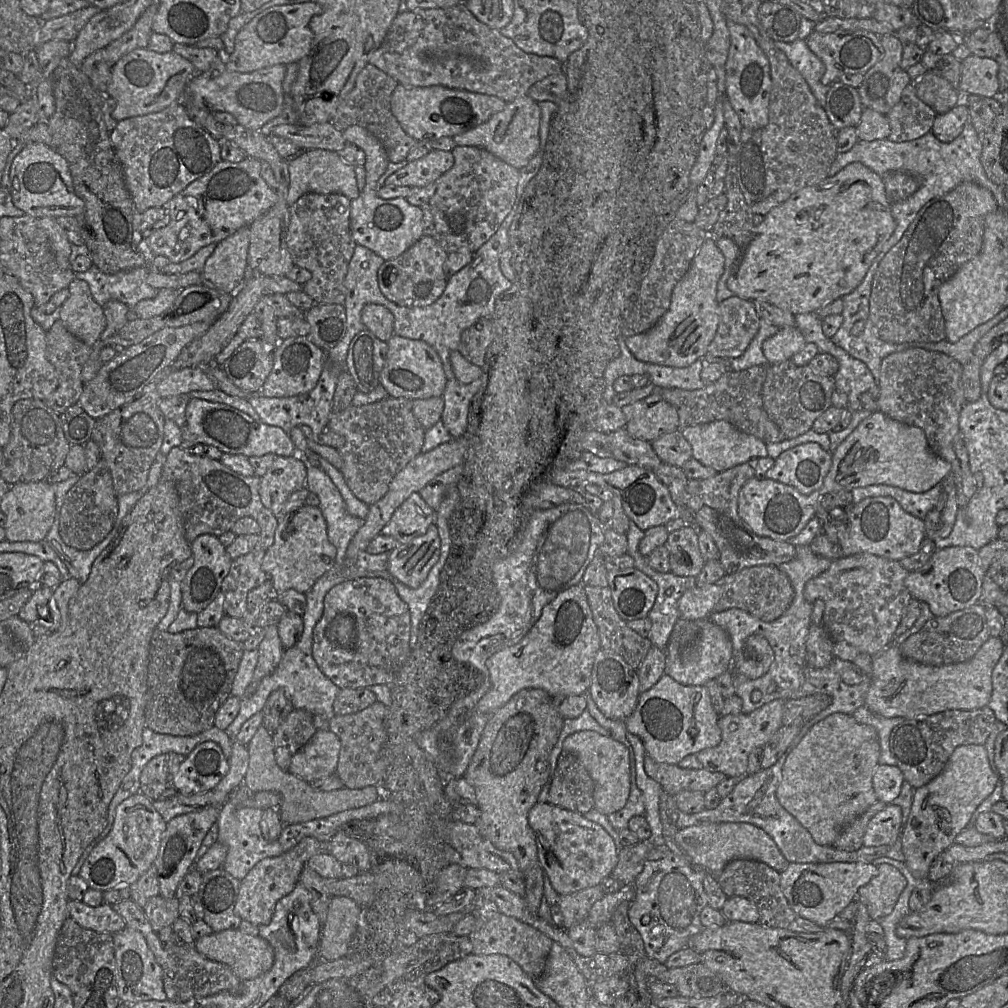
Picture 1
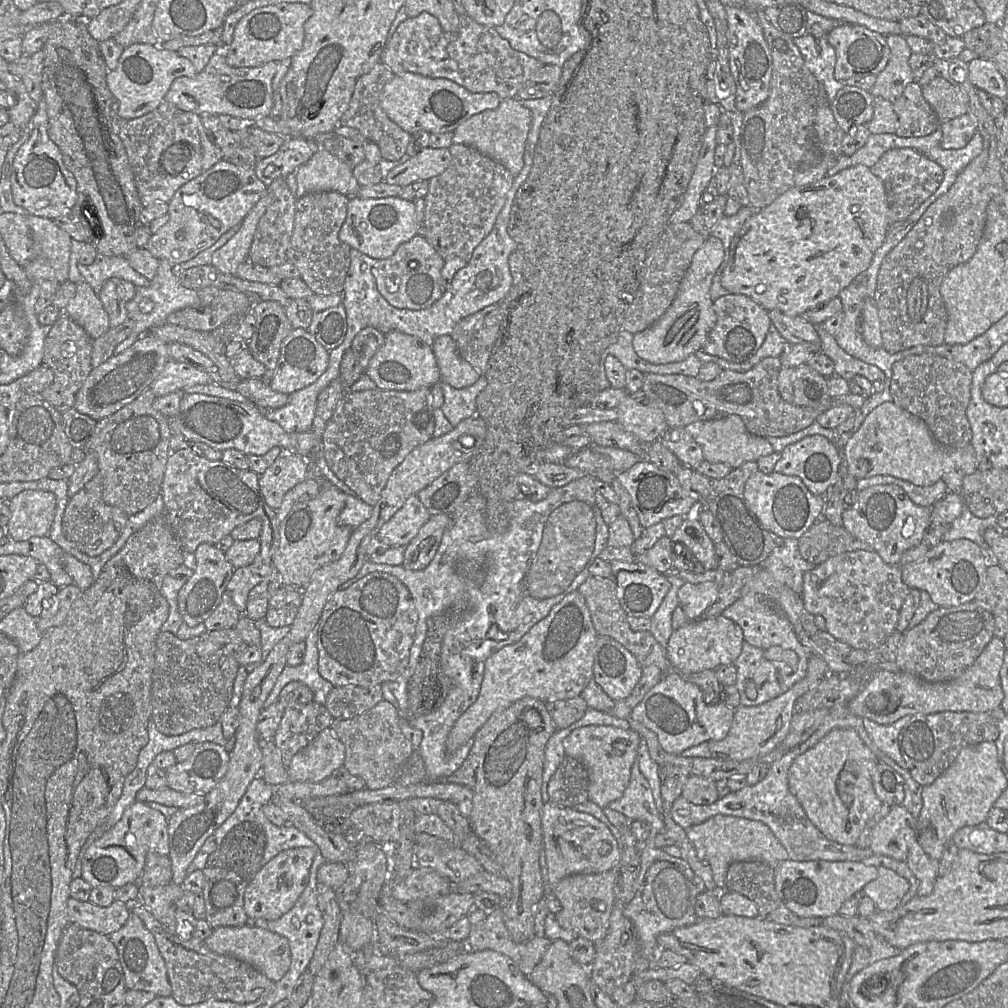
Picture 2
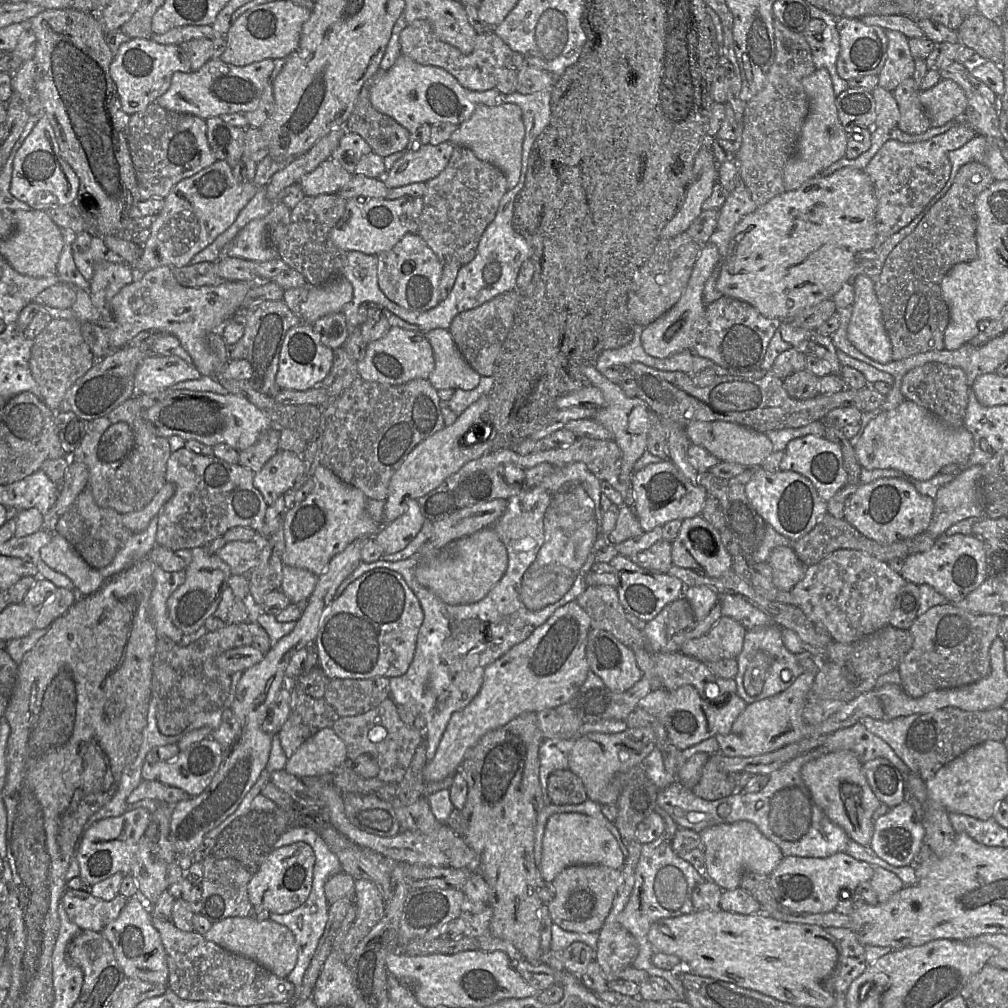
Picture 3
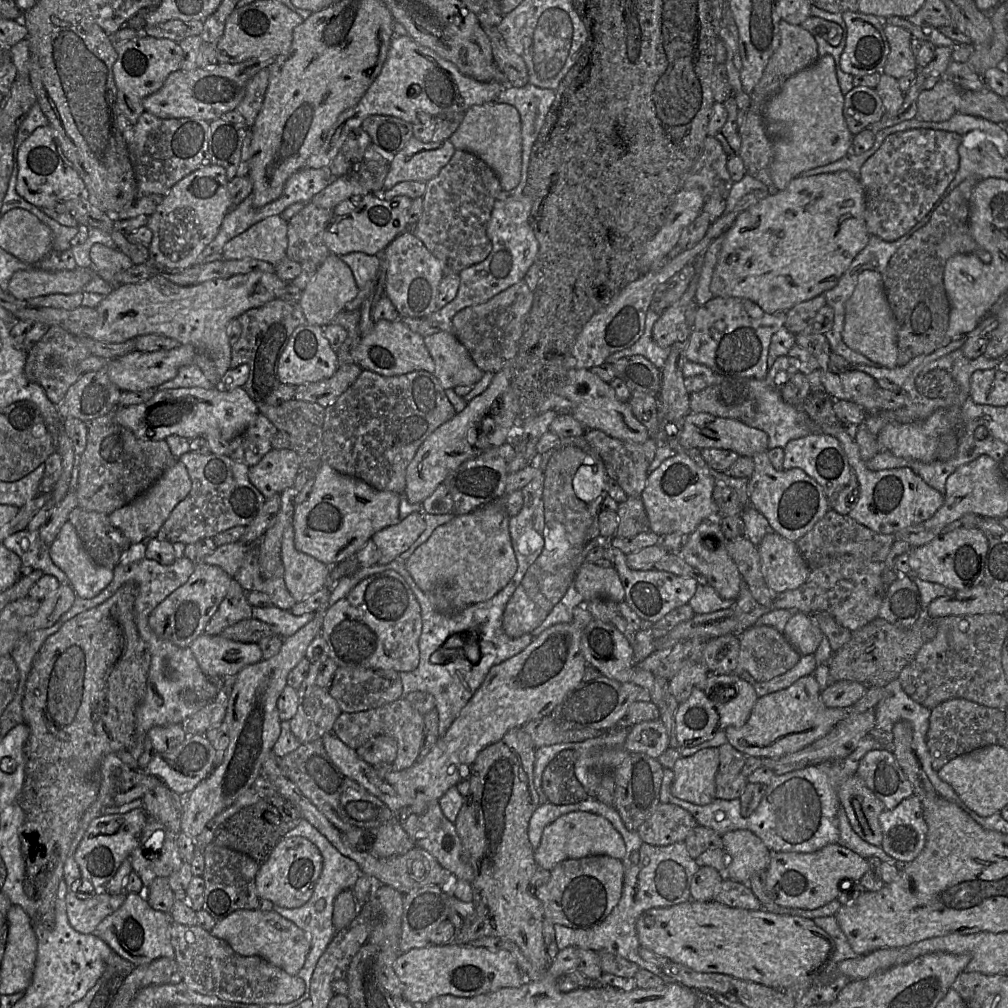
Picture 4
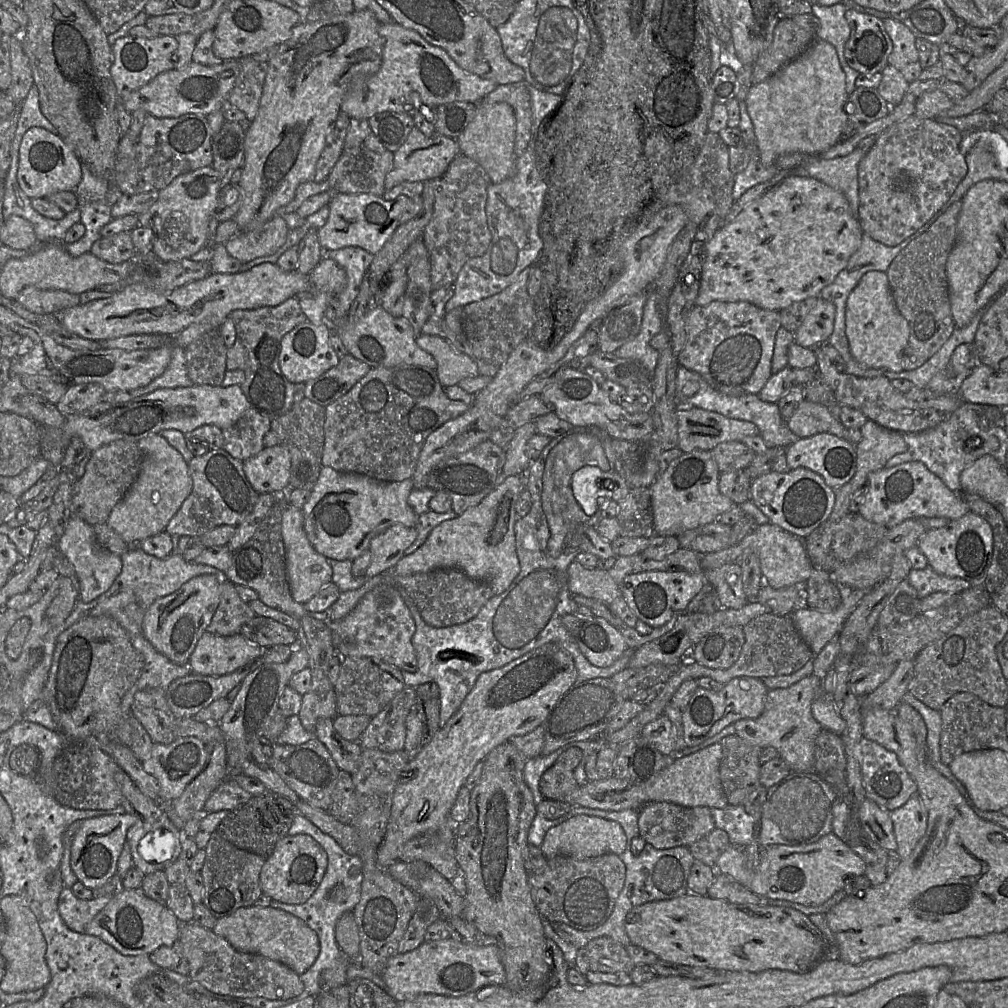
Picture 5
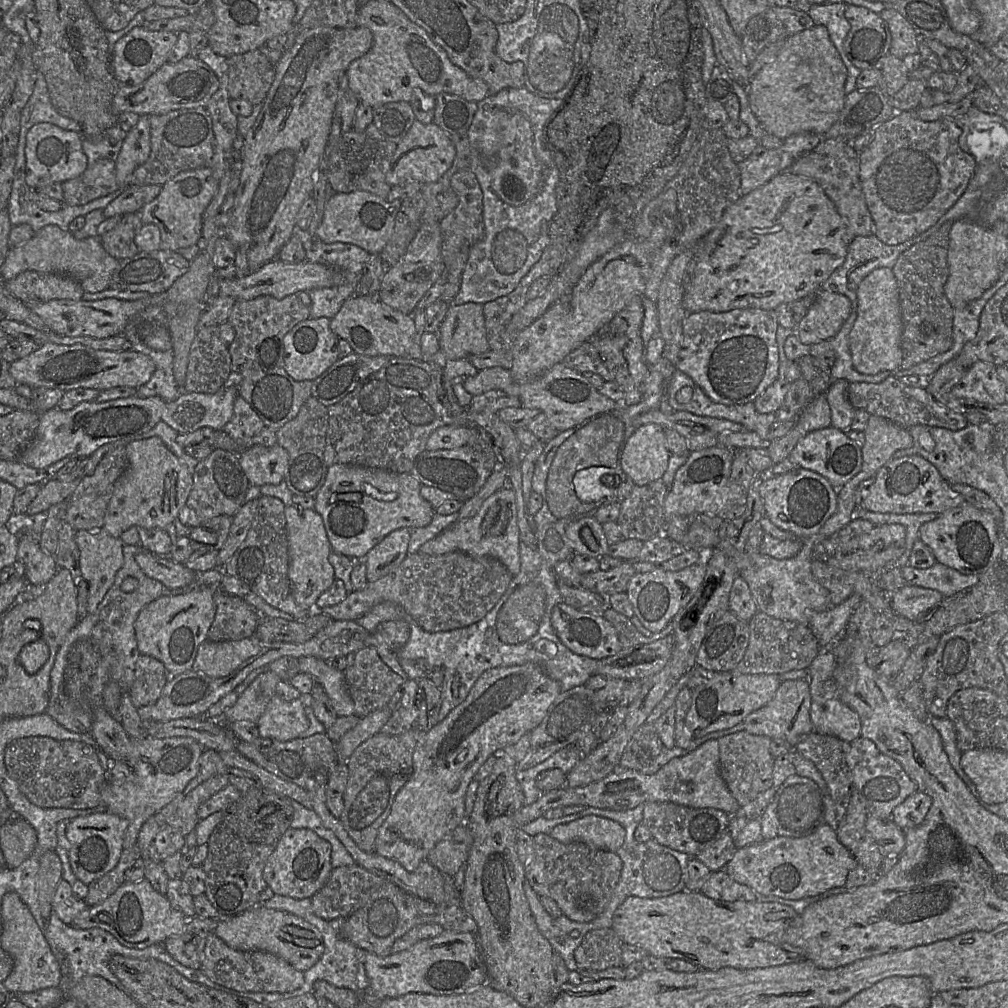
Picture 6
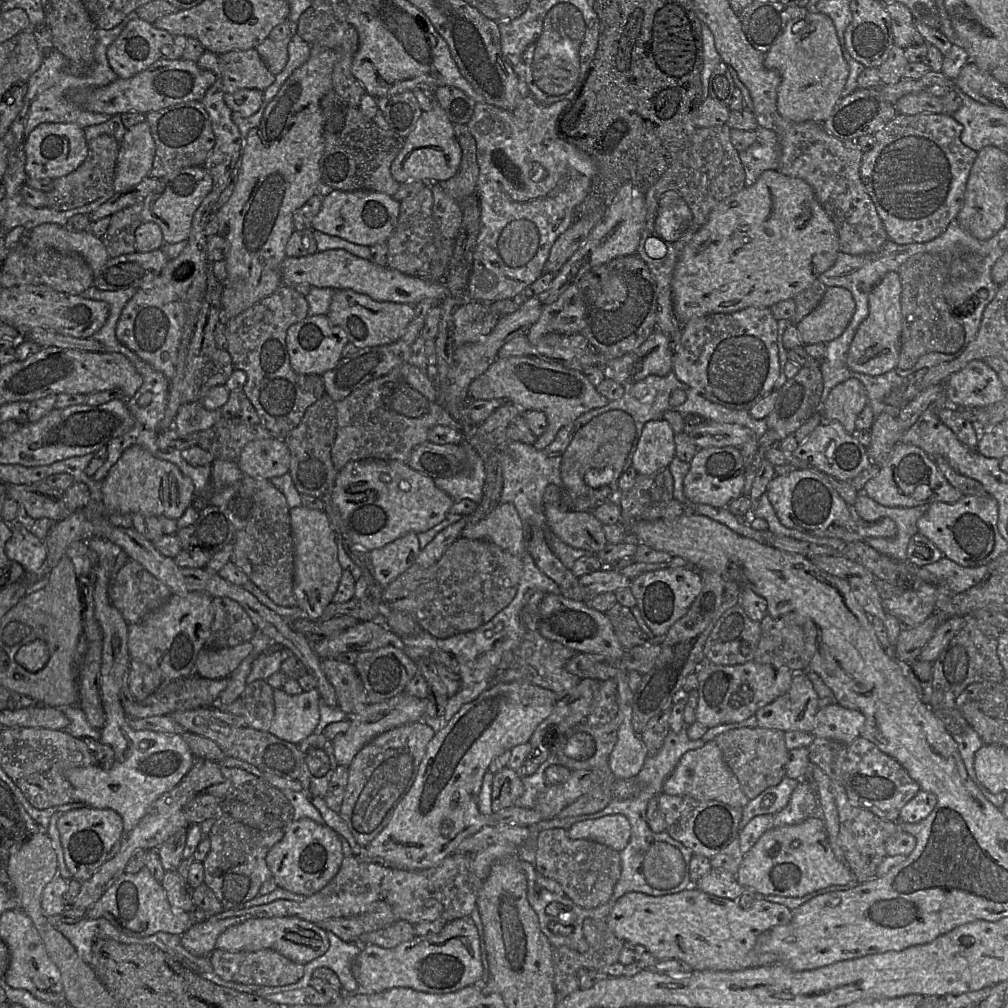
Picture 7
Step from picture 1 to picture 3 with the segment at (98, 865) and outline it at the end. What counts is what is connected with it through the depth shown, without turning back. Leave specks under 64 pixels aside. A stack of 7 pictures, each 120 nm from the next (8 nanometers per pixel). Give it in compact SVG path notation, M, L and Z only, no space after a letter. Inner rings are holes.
M146 808L126 811L117 817L109 817L95 822L85 833L77 850L80 866L80 878L93 886L118 872L125 875L131 873L133 858L139 842L145 834L151 819L151 812Z

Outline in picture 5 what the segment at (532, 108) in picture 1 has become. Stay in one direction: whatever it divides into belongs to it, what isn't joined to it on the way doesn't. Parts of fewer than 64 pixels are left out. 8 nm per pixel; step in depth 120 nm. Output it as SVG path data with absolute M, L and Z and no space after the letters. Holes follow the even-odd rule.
M480 101L477 103L474 118L456 141L460 154L476 161L487 173L490 183L498 184L515 175L515 132L515 113L509 104L487 104Z

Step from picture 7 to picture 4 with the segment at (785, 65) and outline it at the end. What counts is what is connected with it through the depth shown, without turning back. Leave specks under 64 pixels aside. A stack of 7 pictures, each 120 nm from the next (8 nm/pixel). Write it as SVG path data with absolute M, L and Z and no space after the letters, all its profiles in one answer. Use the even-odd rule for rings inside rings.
M830 55L819 57L814 64L797 72L791 77L789 77L782 84L778 92L768 101L768 103L766 104L763 110L763 120L764 120L766 132L773 146L773 157L770 163L769 173L770 173L771 180L773 182L773 185L777 191L784 190L792 179L800 176L801 173L803 173L804 171L807 171L816 167L820 167L820 166L825 166L829 163L833 163L850 153L851 147L852 147L853 135L848 130L848 127L847 127L847 124L843 115L843 106L844 106L844 95L842 94L841 89L839 87L836 70L835 70L835 61L833 57Z

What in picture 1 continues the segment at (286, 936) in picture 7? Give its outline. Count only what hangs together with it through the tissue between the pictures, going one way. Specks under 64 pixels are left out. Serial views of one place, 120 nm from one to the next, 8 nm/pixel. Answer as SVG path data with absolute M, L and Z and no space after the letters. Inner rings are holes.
M240 930L214 932L194 945L208 959L228 965L241 980L264 974L274 963L274 950L268 941Z

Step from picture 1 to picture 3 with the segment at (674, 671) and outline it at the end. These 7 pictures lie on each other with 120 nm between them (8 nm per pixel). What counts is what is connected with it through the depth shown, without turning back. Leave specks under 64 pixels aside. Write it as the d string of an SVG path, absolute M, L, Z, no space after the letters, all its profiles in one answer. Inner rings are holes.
M721 616L707 634L685 642L680 653L703 663L736 659L743 646L745 632L742 624L730 617Z

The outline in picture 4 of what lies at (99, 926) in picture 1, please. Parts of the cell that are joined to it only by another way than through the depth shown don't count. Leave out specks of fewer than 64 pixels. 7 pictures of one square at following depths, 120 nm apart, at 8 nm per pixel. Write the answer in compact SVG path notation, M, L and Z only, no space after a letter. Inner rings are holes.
M98 890L92 898L82 900L68 891L65 904L69 924L80 933L93 934L99 923L124 903L125 894Z

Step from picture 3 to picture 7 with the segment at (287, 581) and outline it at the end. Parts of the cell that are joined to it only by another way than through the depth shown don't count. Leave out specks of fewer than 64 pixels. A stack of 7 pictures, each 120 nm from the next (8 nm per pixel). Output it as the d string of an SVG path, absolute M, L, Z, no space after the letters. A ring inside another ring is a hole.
M299 506L290 509L294 545L293 592L298 606L311 620L319 620L335 595L343 568L338 560L336 535L325 511Z

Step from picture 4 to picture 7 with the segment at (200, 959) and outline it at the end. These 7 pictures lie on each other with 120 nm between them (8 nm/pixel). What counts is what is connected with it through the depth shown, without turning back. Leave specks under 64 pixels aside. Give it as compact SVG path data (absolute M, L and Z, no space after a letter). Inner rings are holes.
M216 947L209 955L209 959L215 973L222 979L244 985L285 986L299 981L304 973L303 965L270 949L255 952L229 952Z

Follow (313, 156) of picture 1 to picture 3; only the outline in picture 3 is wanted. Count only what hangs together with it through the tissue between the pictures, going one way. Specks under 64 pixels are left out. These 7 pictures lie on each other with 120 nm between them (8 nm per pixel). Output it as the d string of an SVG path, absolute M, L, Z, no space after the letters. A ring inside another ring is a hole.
M331 158L323 161L313 171L301 177L300 186L306 196L337 193L351 178L347 172Z

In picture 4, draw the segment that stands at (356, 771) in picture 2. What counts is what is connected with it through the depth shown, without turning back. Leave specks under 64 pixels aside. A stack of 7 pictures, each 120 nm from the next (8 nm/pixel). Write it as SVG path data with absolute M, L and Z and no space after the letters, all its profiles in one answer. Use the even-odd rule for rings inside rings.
M403 696L379 708L357 713L341 713L335 720L331 732L341 742L354 750L375 736L392 737L397 742L397 756L391 765L392 771L397 772L410 768L416 763L422 743L423 730L423 716L412 708Z

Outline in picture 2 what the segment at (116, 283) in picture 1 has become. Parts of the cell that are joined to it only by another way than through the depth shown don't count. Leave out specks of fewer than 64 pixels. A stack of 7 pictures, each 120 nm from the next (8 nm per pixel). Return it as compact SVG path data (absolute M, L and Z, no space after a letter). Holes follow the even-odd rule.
M97 253L97 257L92 264L82 265L79 262L78 270L97 295L104 283L110 278L120 278L131 282L136 288L150 284L146 277L131 267L126 257L109 257Z

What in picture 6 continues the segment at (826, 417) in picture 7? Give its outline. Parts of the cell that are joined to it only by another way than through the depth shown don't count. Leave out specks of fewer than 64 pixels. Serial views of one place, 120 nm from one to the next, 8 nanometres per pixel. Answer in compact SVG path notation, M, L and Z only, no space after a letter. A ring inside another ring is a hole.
M840 379L831 384L826 391L826 399L831 411L831 426L841 431L851 429L855 408L848 400L847 390L850 382Z

